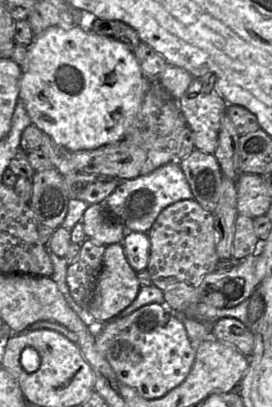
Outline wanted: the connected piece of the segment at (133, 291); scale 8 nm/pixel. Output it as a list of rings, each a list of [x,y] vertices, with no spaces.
[[[122,243],[107,245],[87,309],[95,319],[110,321],[134,301],[140,288]]]

